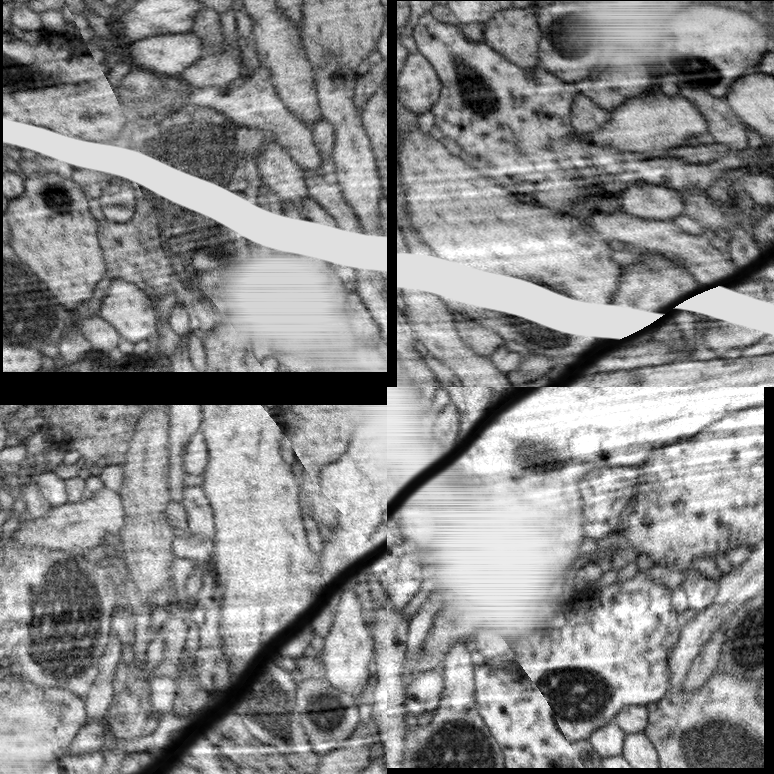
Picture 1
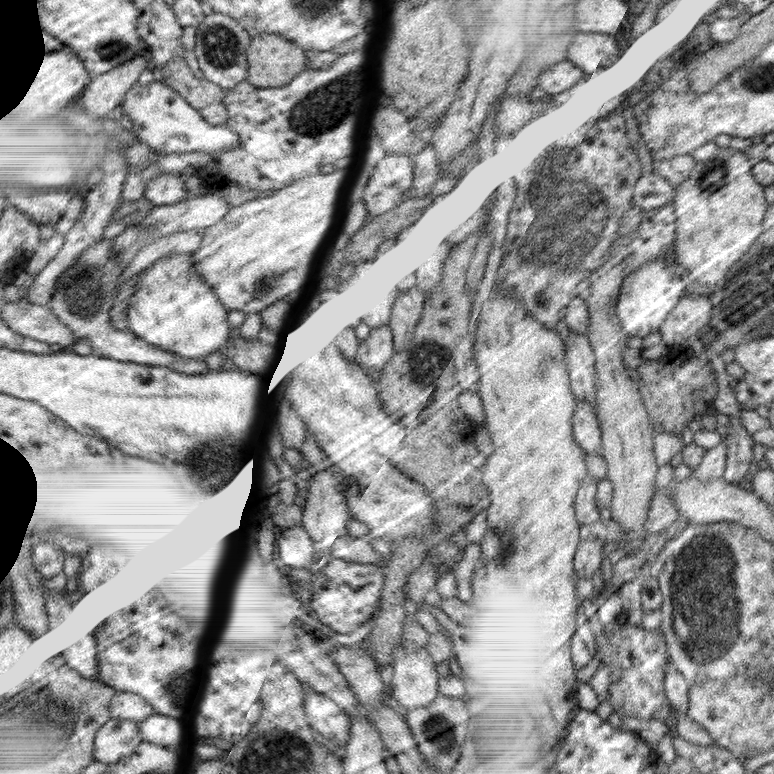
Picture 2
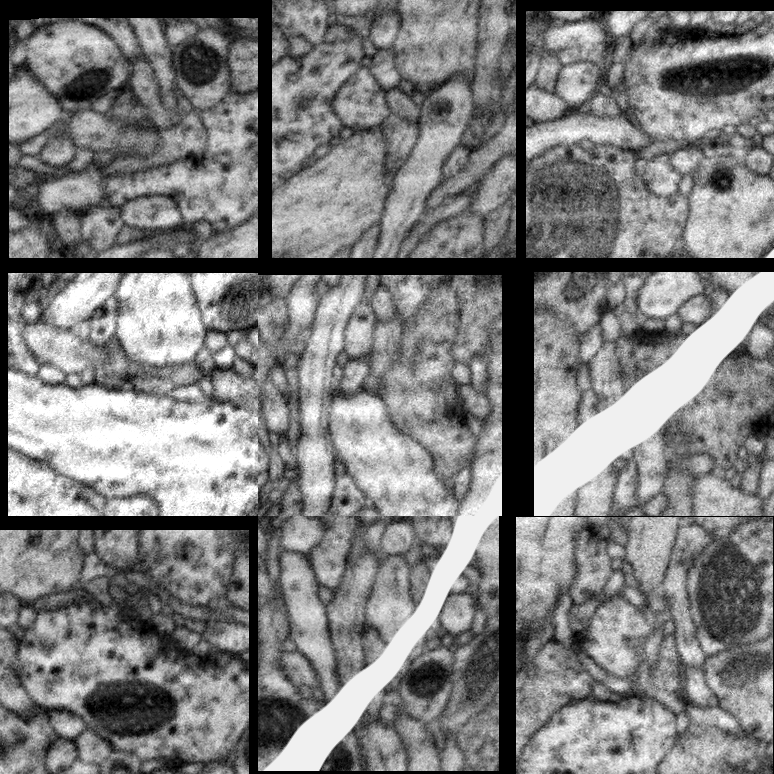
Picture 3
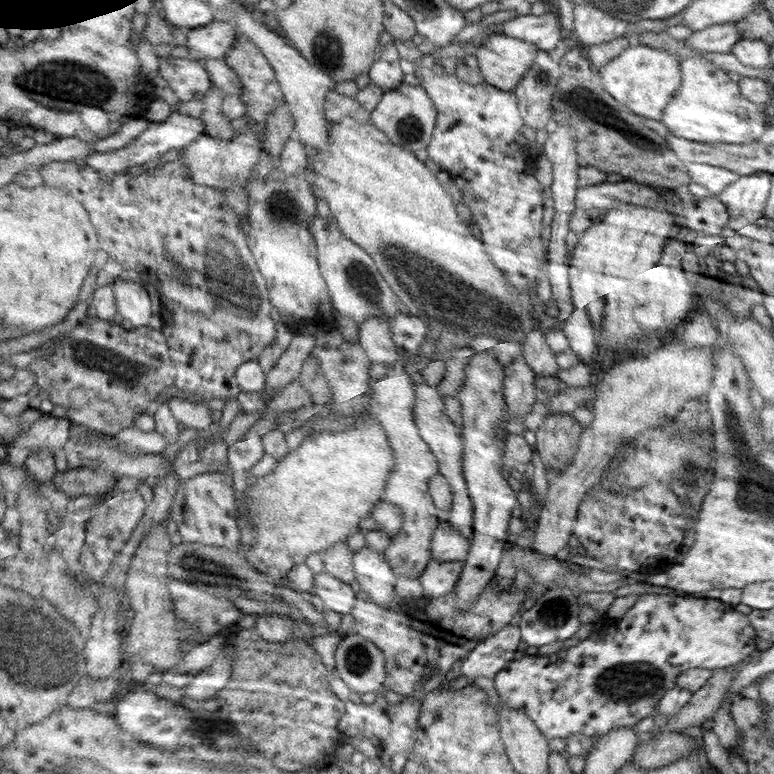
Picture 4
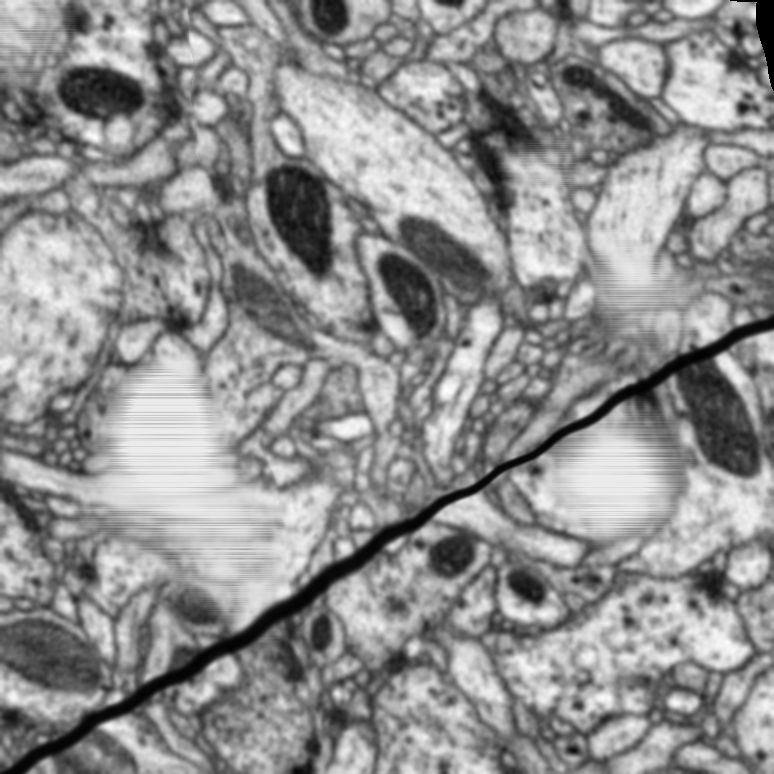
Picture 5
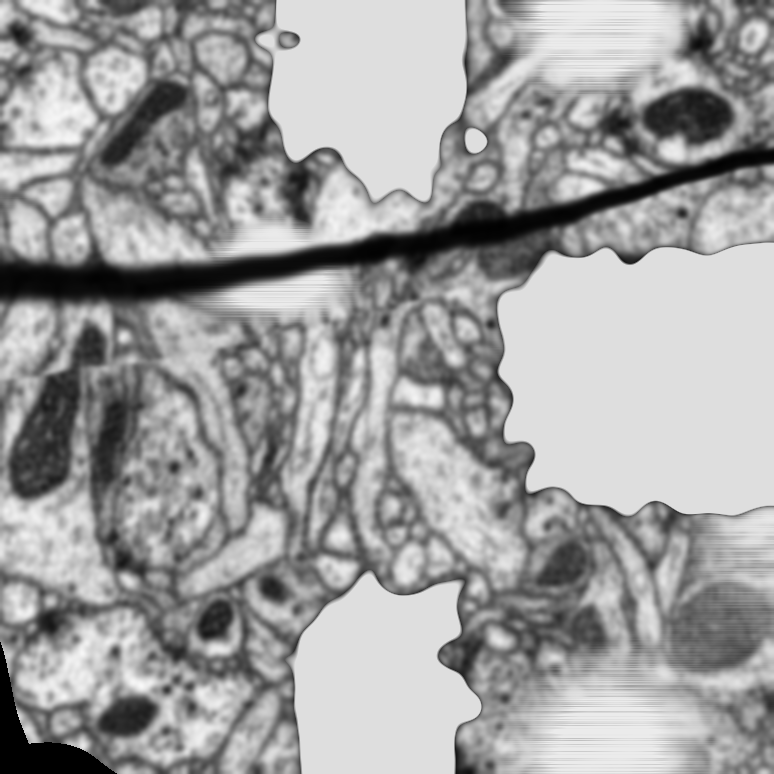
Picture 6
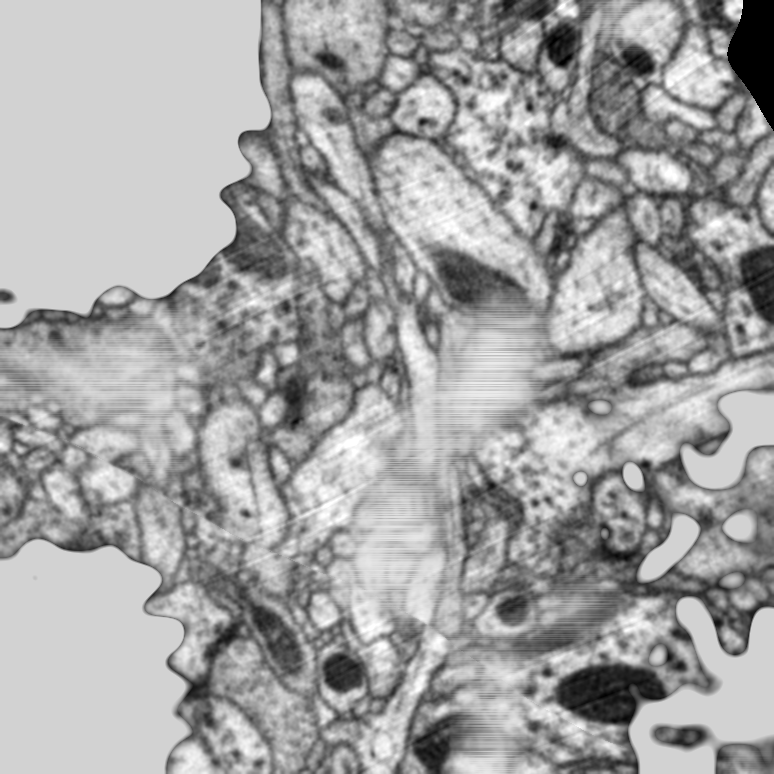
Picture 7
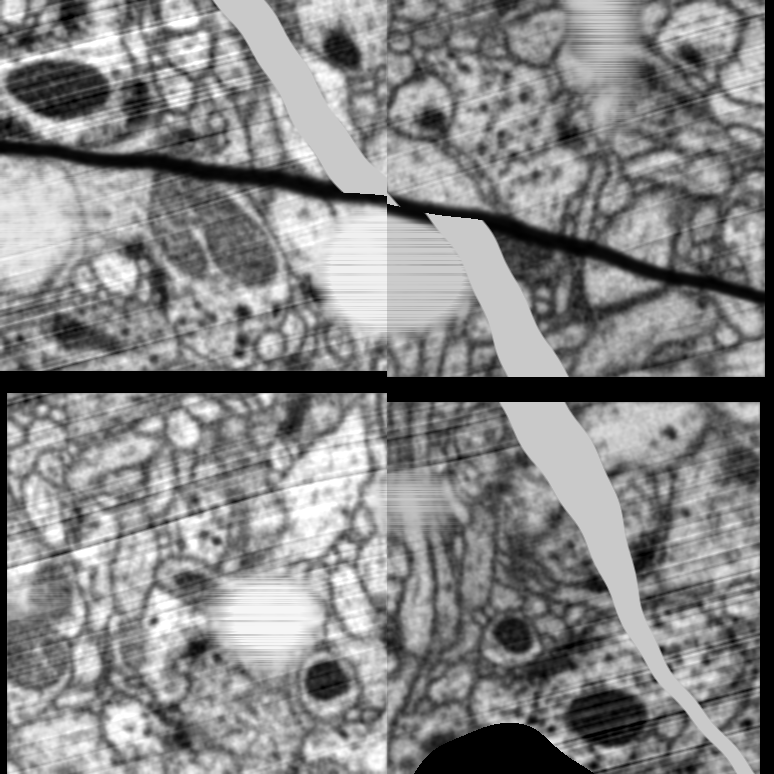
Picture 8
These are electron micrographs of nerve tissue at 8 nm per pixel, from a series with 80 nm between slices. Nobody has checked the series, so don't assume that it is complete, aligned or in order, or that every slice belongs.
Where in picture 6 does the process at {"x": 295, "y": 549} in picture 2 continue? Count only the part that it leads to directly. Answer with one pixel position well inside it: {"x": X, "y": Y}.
{"x": 340, "y": 537}

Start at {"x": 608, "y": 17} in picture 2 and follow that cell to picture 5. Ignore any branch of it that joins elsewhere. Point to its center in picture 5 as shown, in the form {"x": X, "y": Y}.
{"x": 221, "y": 11}

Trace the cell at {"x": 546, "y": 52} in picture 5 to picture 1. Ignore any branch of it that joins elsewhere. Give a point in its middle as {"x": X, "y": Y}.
{"x": 513, "y": 34}

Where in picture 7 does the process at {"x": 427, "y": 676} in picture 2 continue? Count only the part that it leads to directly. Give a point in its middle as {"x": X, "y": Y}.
{"x": 369, "y": 619}

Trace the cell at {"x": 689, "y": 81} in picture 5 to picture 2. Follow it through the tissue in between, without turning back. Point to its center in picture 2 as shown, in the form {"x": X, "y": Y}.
{"x": 41, "y": 87}

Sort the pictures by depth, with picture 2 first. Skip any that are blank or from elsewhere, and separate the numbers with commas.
2, 1, 3, 7, 8, 4, 6, 5

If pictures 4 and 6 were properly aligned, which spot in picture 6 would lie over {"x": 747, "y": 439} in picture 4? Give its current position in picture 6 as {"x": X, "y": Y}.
{"x": 52, "y": 384}

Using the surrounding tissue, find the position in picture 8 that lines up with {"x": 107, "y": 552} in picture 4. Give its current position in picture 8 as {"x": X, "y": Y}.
{"x": 91, "y": 562}

